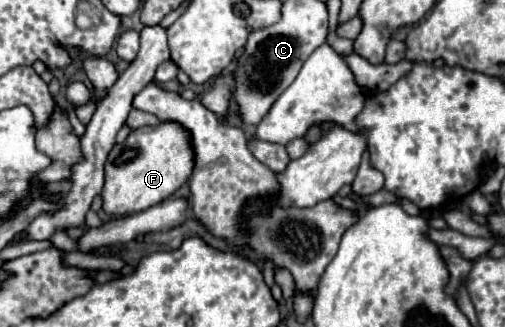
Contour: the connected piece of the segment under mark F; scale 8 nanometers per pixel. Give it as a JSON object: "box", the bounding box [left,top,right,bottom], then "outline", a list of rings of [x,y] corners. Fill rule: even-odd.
{"box":[103,122,195,216],"outline":[[[161,122],[161,126],[141,126],[141,130],[133,130],[123,144],[115,144],[109,152],[107,164],[105,164],[105,186],[103,186],[103,210],[107,214],[125,216],[143,212],[149,206],[155,206],[157,202],[163,202],[167,196],[171,196],[179,186],[183,186],[195,166],[195,154],[191,144],[191,134],[181,126],[179,122]]]}

